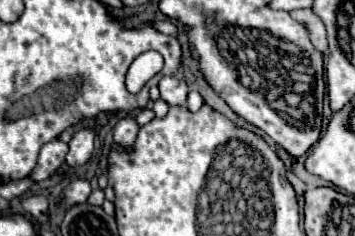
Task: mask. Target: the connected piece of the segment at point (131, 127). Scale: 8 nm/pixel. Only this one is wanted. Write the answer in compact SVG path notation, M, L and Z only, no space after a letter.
M124 117L124 119L120 119L120 121L116 123L114 131L112 131L116 145L120 145L120 147L124 147L126 151L130 151L130 149L132 149L132 143L136 141L138 129L140 129L140 127L138 127L138 123L136 123L134 117Z

